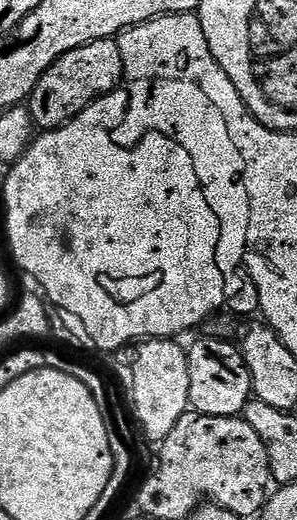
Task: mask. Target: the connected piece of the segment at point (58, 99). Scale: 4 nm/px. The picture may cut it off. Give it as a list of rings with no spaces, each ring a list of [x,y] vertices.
[[[114,39],[95,40],[67,52],[58,62],[51,64],[51,68],[47,68],[27,99],[34,127],[47,131],[64,126],[66,122],[79,116],[79,112],[83,112],[95,99],[121,86],[124,73],[123,60]]]

